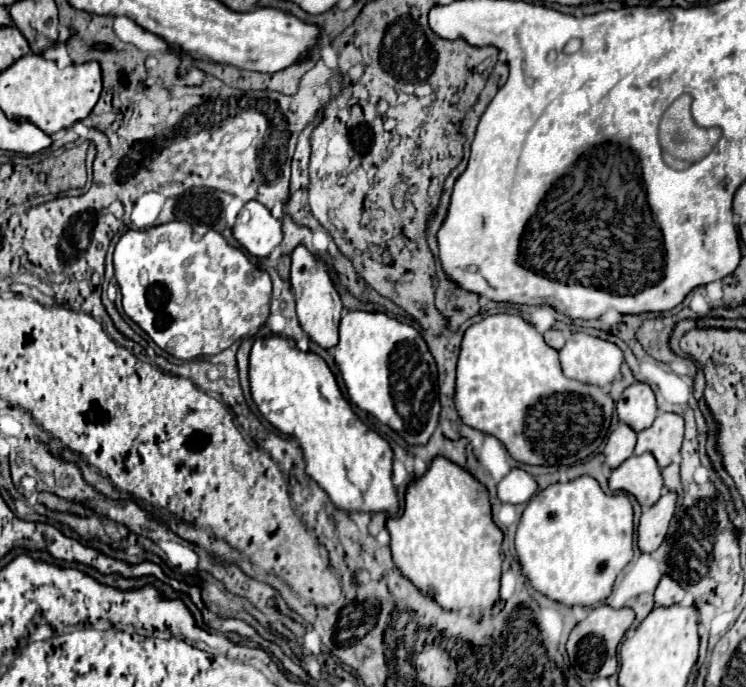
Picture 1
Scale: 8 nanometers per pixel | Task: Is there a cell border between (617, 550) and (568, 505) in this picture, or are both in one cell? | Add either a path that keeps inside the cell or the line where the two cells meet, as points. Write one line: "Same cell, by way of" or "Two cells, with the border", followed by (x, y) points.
Same cell, by way of (586, 536)

